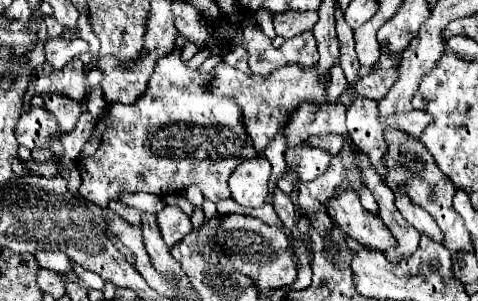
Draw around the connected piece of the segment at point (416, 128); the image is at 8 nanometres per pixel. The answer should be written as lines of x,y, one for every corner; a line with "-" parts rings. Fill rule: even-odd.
421,110
407,112
405,116
381,116
381,120
387,126
401,128
405,132
413,132
413,136
421,136
425,132
425,128
429,124
433,124
433,116
429,116
427,112
421,112

